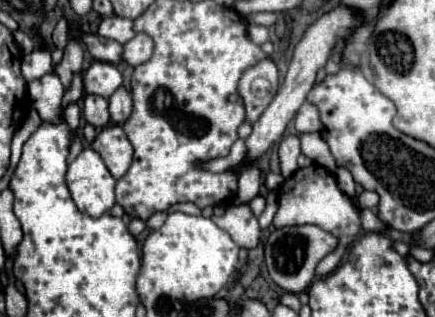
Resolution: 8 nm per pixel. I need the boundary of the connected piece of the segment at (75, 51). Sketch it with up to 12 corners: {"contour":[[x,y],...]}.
{"contour":[[71,39],[55,73],[65,87],[83,65],[83,47]]}

